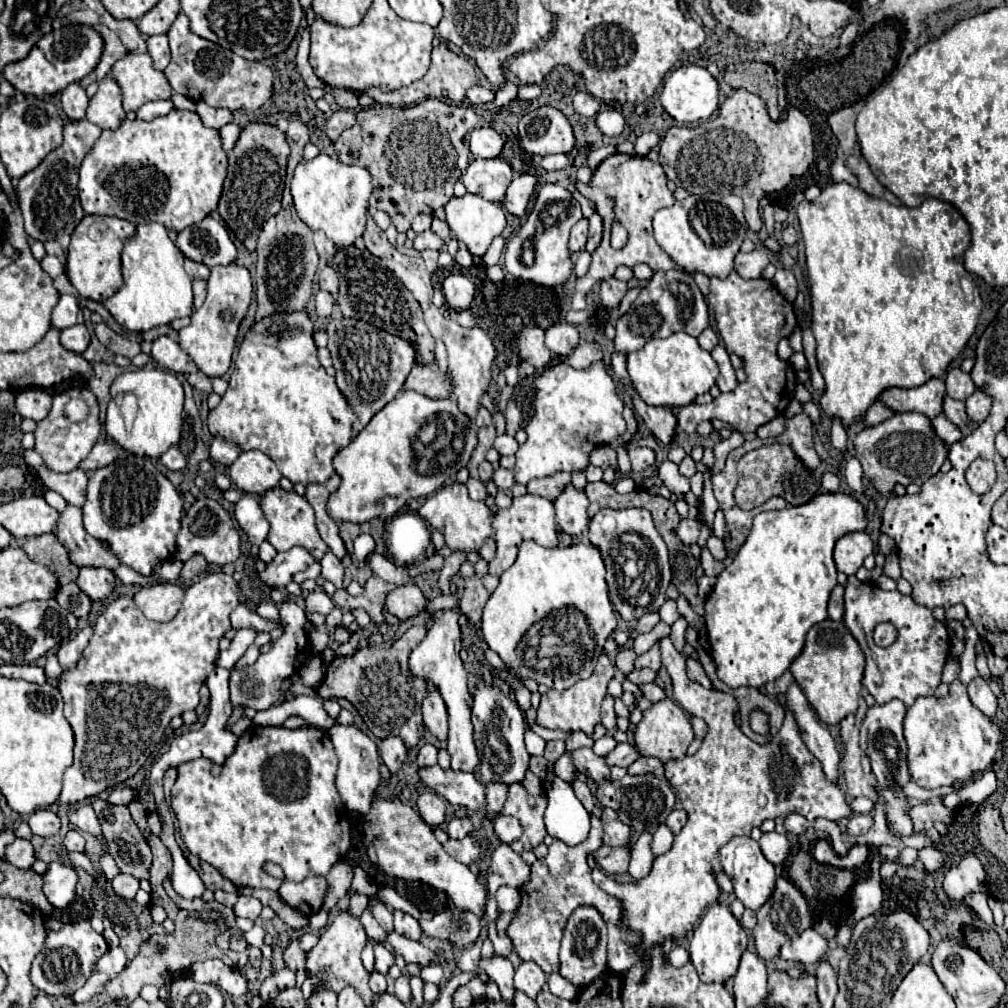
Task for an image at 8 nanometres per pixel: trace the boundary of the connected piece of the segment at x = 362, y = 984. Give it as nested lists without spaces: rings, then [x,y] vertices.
[[[342,911],[332,923],[330,927],[322,933],[318,945],[308,953],[304,955],[298,947],[298,941],[290,941],[290,945],[286,947],[284,951],[284,961],[286,961],[286,967],[292,969],[292,971],[298,971],[298,969],[306,969],[308,977],[312,975],[324,975],[324,983],[334,989],[336,993],[340,993],[346,985],[354,985],[356,991],[364,997],[366,1005],[372,1005],[374,1001],[374,995],[368,987],[368,977],[370,973],[364,969],[362,965],[362,959],[360,959],[360,953],[362,953],[362,947],[366,945],[368,937],[366,937],[366,931],[360,923],[358,917],[354,917],[350,911]]]

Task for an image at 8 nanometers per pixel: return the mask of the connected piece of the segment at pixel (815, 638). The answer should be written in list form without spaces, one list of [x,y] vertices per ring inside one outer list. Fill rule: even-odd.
[[[826,619],[816,623],[806,635],[806,645],[800,657],[796,657],[790,665],[790,673],[794,675],[798,687],[804,691],[808,703],[818,713],[820,721],[826,725],[838,725],[846,715],[856,713],[862,691],[864,653],[842,621]]]

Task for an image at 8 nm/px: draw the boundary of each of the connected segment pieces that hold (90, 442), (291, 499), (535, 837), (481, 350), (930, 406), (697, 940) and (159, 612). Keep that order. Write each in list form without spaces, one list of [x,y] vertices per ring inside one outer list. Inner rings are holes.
[[[72,389],[72,391],[66,391],[66,393],[56,395],[56,397],[54,397],[54,405],[52,405],[48,417],[36,423],[36,431],[34,431],[36,445],[34,445],[34,451],[44,459],[44,465],[46,465],[50,471],[68,473],[68,471],[78,469],[80,463],[88,457],[90,449],[94,447],[94,443],[96,443],[98,437],[100,437],[100,431],[102,431],[102,425],[100,425],[100,419],[98,419],[98,403],[96,403],[94,393],[90,393],[88,389]],[[72,397],[84,399],[86,405],[90,407],[88,417],[86,417],[84,421],[80,421],[80,423],[72,423],[72,421],[68,421],[66,415],[64,415],[64,407],[66,407],[66,403],[68,403]]]
[[[274,487],[274,489],[270,489],[262,495],[260,505],[262,505],[266,519],[270,521],[268,541],[274,545],[276,551],[288,551],[296,545],[300,545],[300,547],[306,547],[310,553],[314,553],[314,557],[318,561],[322,559],[322,555],[328,547],[322,541],[322,537],[318,535],[318,529],[316,529],[316,523],[314,523],[314,511],[302,495],[298,495],[296,491],[284,491],[282,487]]]
[[[512,783],[508,799],[500,811],[500,815],[512,815],[520,821],[524,831],[520,841],[528,851],[536,849],[546,837],[546,827],[544,827],[546,803],[548,803],[546,795],[528,795],[528,791],[524,791],[520,783]]]
[[[430,305],[424,311],[424,319],[432,335],[442,337],[442,341],[446,343],[448,357],[450,357],[450,373],[456,383],[454,397],[458,399],[460,411],[474,419],[476,411],[482,407],[482,397],[490,391],[490,383],[492,383],[492,367],[496,359],[496,349],[492,345],[492,339],[480,327],[472,327],[472,329],[460,327],[450,317],[444,317],[444,311],[438,311],[438,307],[434,305]]]
[[[930,379],[920,387],[914,389],[888,389],[880,395],[880,401],[884,401],[890,409],[898,413],[906,411],[920,411],[934,419],[936,415],[942,413],[944,407],[944,379]]]
[[[712,905],[700,925],[694,929],[694,937],[690,941],[690,961],[698,971],[702,983],[726,983],[738,969],[740,957],[746,951],[748,935],[742,925],[734,919],[730,907],[726,905]]]
[[[154,583],[148,587],[142,587],[136,595],[134,601],[138,609],[144,613],[146,619],[152,621],[170,621],[184,599],[184,589],[178,587],[176,583]]]

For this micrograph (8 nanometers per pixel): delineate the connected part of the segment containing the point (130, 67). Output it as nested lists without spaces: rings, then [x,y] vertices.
[[[128,53],[124,59],[116,61],[110,75],[122,89],[122,105],[126,111],[136,111],[148,101],[172,97],[166,75],[152,67],[148,53]]]

